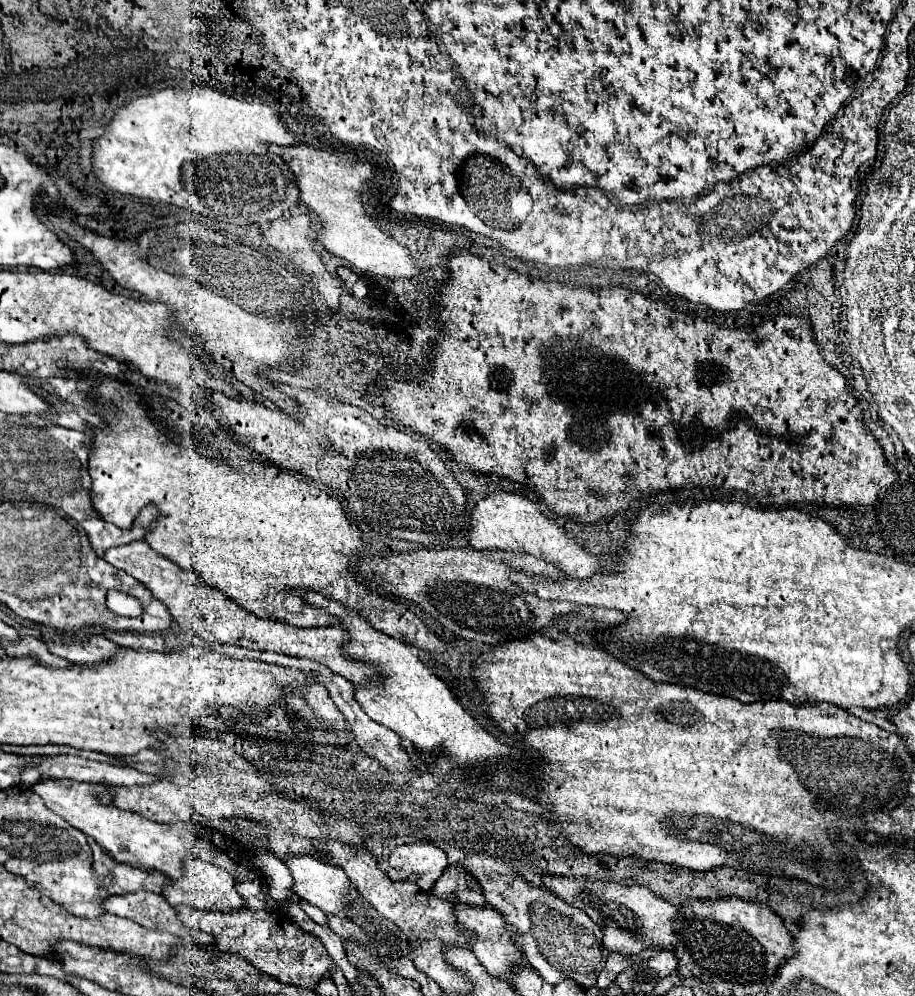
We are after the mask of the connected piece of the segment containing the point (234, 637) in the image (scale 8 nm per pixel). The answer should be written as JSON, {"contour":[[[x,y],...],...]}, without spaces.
{"contour":[[[131,542],[125,546],[117,546],[107,550],[105,560],[113,564],[119,570],[125,570],[129,576],[137,578],[141,584],[145,584],[155,598],[159,598],[171,612],[171,616],[177,620],[181,630],[193,632],[199,638],[203,638],[209,644],[235,644],[249,650],[271,650],[277,654],[293,656],[293,658],[307,658],[315,660],[323,666],[327,666],[331,672],[343,676],[355,686],[381,686],[383,674],[375,672],[375,668],[367,662],[349,660],[343,654],[343,644],[351,640],[351,636],[341,630],[341,626],[327,626],[327,628],[297,628],[293,624],[287,624],[283,620],[263,620],[255,614],[241,608],[237,602],[227,598],[221,590],[215,590],[207,586],[207,582],[201,582],[201,578],[193,572],[183,570],[181,566],[175,566],[169,558],[163,558],[163,554],[155,554],[147,542]]]}

